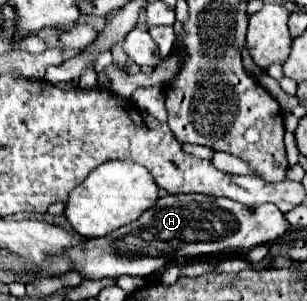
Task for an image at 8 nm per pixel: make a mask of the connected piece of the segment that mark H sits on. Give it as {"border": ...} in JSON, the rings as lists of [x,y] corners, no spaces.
{"border":[[[165,195],[147,209],[137,221],[97,239],[87,239],[63,253],[83,279],[115,279],[119,275],[149,277],[165,269],[175,255],[197,257],[221,251],[251,249],[261,243],[275,241],[289,229],[285,215],[273,205],[247,207],[233,199],[211,195]]]}

